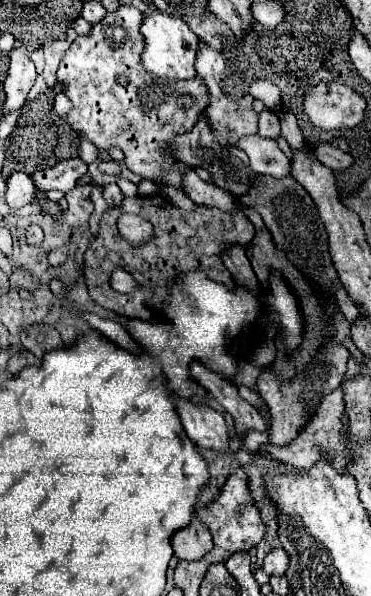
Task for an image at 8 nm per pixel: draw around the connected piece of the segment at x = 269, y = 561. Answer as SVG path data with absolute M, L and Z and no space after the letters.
M272 549L266 557L264 557L264 565L262 569L268 575L284 575L284 571L288 569L288 555L284 549Z

